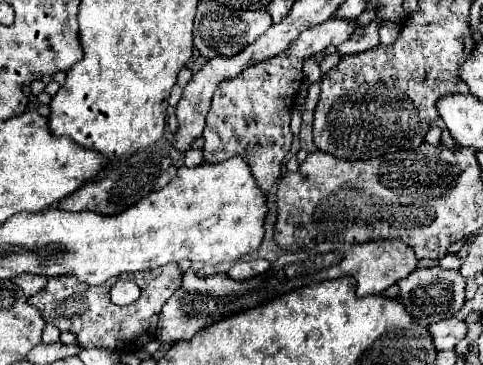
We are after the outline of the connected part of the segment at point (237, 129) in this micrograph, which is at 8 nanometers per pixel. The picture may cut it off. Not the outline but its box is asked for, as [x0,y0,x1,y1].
[202,19,354,193]

